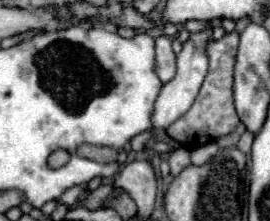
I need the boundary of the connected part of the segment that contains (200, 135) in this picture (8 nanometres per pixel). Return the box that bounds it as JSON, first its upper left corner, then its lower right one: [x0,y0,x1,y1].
[167,32,239,150]

